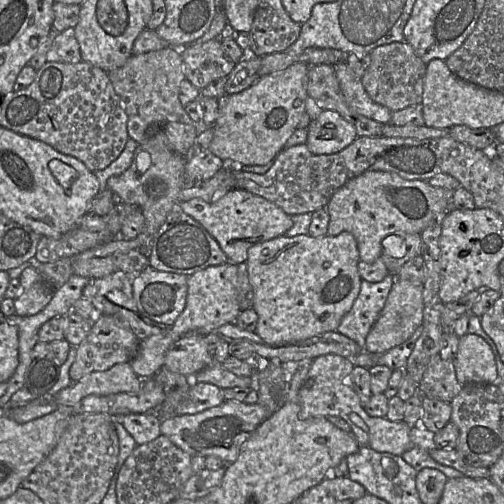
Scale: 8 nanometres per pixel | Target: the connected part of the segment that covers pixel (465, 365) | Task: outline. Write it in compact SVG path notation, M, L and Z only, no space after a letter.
M466 333L459 338L454 359L457 380L467 384L491 384L500 380L494 353L479 335Z

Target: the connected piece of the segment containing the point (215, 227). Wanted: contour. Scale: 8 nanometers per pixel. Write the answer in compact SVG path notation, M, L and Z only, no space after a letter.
M241 189L229 190L211 201L193 198L180 203L179 208L199 222L218 242L229 262L236 265L247 261L251 246L284 236L293 226L291 216L280 207Z

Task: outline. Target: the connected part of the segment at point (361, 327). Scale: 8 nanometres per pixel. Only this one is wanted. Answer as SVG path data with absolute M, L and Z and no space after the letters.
M388 274L382 281L371 283L362 279L361 288L351 310L343 317L337 332L355 341L362 351L365 350L366 338L372 326L385 306L389 293L397 276Z

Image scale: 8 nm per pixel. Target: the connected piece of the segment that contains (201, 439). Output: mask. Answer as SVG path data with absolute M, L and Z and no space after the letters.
M228 400L198 414L168 416L162 419L160 432L191 457L216 456L230 464L237 460L241 445L265 419L267 411L258 403L246 404Z

